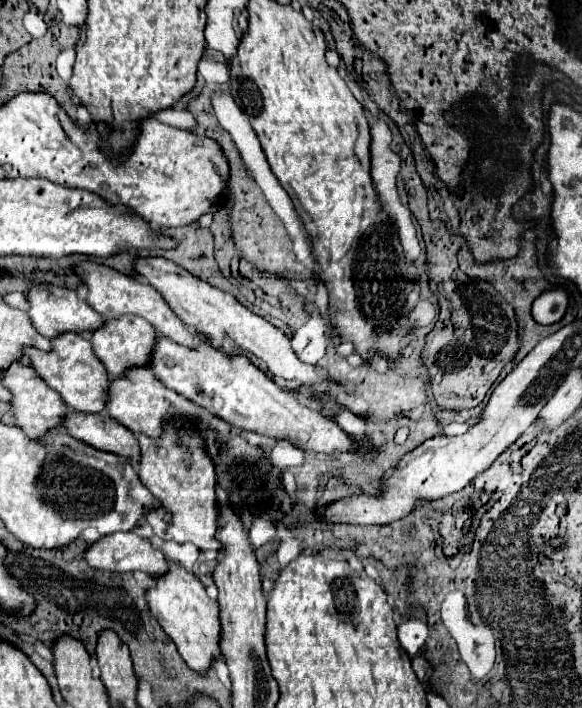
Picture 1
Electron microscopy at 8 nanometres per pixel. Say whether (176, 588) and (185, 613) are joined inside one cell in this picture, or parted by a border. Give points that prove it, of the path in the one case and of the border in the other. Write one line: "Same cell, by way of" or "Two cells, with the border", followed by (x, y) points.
Same cell, by way of (184, 601), (181, 617)

